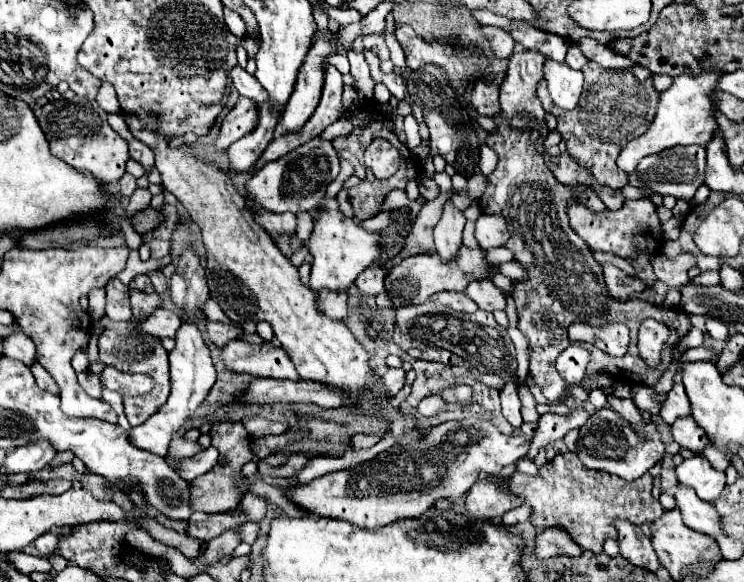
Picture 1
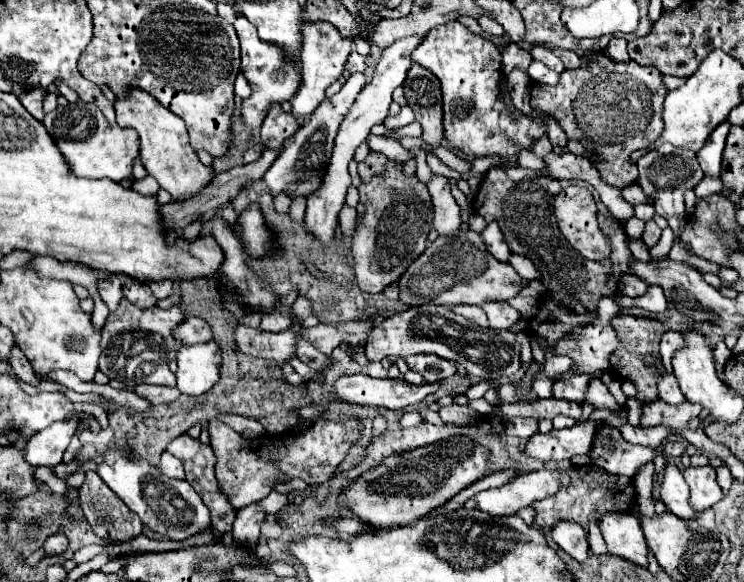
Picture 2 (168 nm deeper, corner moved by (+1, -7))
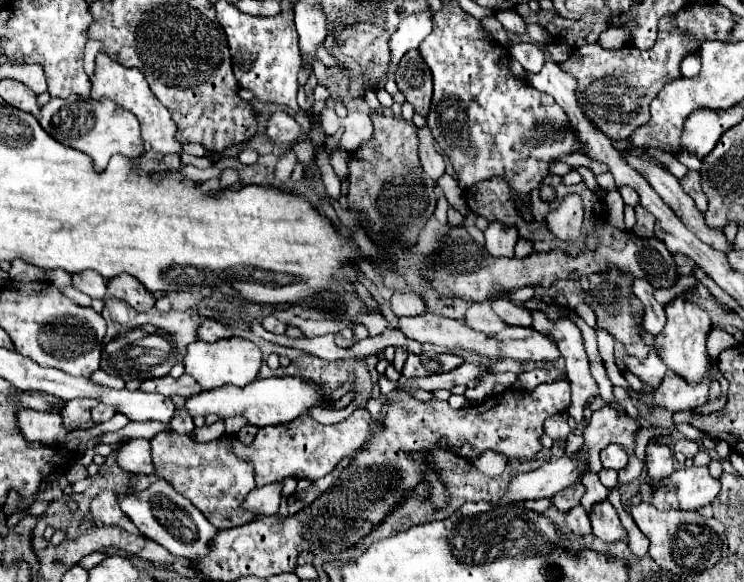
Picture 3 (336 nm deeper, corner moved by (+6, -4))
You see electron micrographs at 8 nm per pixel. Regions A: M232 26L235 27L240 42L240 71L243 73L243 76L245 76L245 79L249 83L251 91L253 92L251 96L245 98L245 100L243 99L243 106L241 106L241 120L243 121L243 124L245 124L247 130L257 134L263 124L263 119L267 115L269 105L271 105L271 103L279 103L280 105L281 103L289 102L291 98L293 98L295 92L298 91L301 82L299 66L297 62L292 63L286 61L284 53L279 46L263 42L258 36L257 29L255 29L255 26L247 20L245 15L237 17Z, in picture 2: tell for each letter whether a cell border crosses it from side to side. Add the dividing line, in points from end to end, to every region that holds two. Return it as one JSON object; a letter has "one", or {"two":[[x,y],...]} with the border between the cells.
{"A":"one"}

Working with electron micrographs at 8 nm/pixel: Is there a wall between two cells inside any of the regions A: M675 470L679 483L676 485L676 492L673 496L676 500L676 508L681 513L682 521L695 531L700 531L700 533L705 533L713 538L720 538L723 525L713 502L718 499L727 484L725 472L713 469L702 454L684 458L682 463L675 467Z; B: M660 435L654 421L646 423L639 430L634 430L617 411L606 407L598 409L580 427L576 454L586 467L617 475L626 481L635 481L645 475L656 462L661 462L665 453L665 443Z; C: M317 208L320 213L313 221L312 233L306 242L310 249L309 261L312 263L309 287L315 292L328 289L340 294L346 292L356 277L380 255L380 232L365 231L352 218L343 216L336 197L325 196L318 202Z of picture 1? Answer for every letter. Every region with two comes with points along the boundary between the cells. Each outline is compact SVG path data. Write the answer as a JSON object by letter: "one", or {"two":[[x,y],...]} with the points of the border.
{"A":{"two":[[679,483],[682,482],[685,485],[691,486],[703,500],[712,503]]},"B":"one","C":"one"}

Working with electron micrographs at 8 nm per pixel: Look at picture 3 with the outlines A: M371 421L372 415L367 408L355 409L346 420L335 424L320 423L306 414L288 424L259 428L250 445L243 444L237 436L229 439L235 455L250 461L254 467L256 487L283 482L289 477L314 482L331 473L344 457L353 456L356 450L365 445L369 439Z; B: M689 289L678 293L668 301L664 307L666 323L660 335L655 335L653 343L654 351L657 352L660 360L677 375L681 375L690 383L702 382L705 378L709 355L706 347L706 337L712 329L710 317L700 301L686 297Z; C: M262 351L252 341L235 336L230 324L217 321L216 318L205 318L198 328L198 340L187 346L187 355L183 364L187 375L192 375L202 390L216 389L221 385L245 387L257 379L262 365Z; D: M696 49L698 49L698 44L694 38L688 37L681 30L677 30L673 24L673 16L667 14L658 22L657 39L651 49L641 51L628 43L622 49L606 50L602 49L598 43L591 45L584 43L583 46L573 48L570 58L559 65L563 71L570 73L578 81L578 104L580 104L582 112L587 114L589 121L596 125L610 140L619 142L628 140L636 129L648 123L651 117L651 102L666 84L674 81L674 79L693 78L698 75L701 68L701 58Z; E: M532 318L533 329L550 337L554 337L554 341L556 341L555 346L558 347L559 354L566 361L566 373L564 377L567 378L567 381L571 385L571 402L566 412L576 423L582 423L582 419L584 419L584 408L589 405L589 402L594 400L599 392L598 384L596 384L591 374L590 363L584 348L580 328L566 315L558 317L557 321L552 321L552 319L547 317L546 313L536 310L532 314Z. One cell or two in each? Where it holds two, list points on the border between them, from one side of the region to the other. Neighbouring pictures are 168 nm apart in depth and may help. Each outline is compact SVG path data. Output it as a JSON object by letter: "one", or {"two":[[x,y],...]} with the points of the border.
{"A":"one","B":"one","C":{"two":[[234,337],[221,338],[214,342],[198,340]]},"D":{"two":[[696,50],[689,51],[681,59],[678,67],[681,77]]},"E":"one"}

